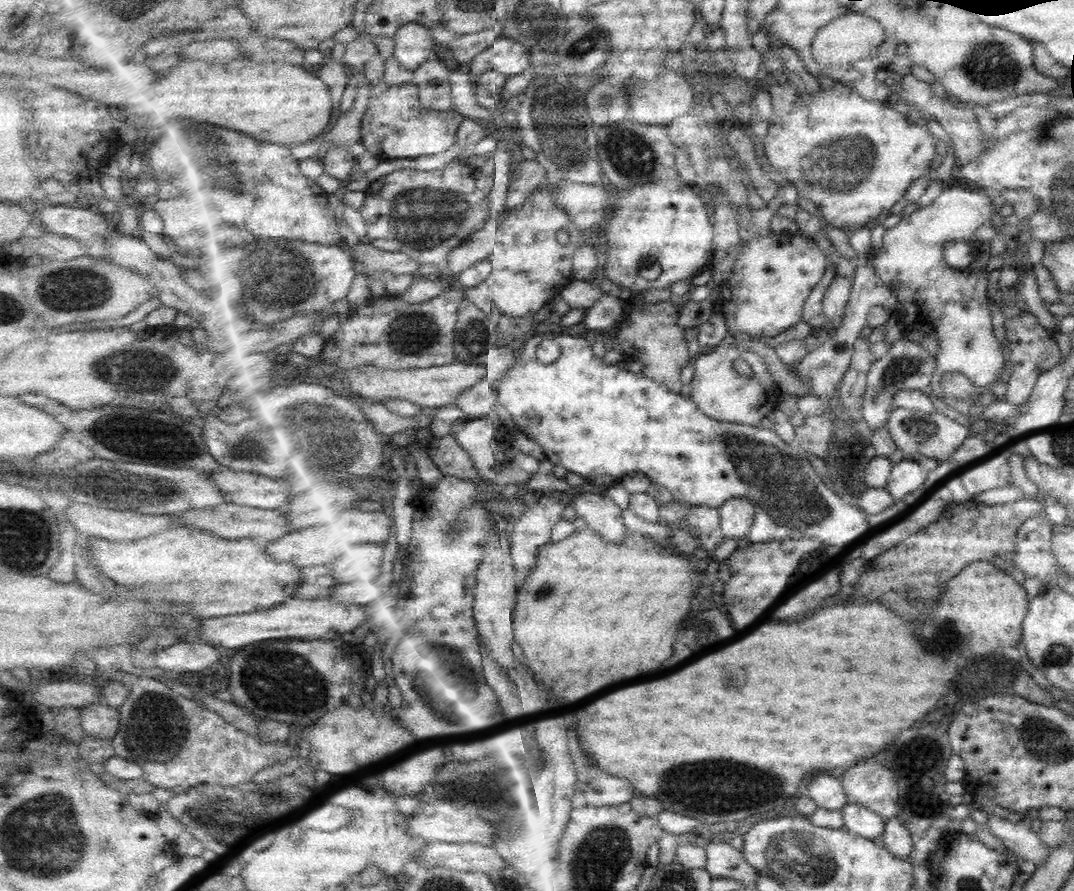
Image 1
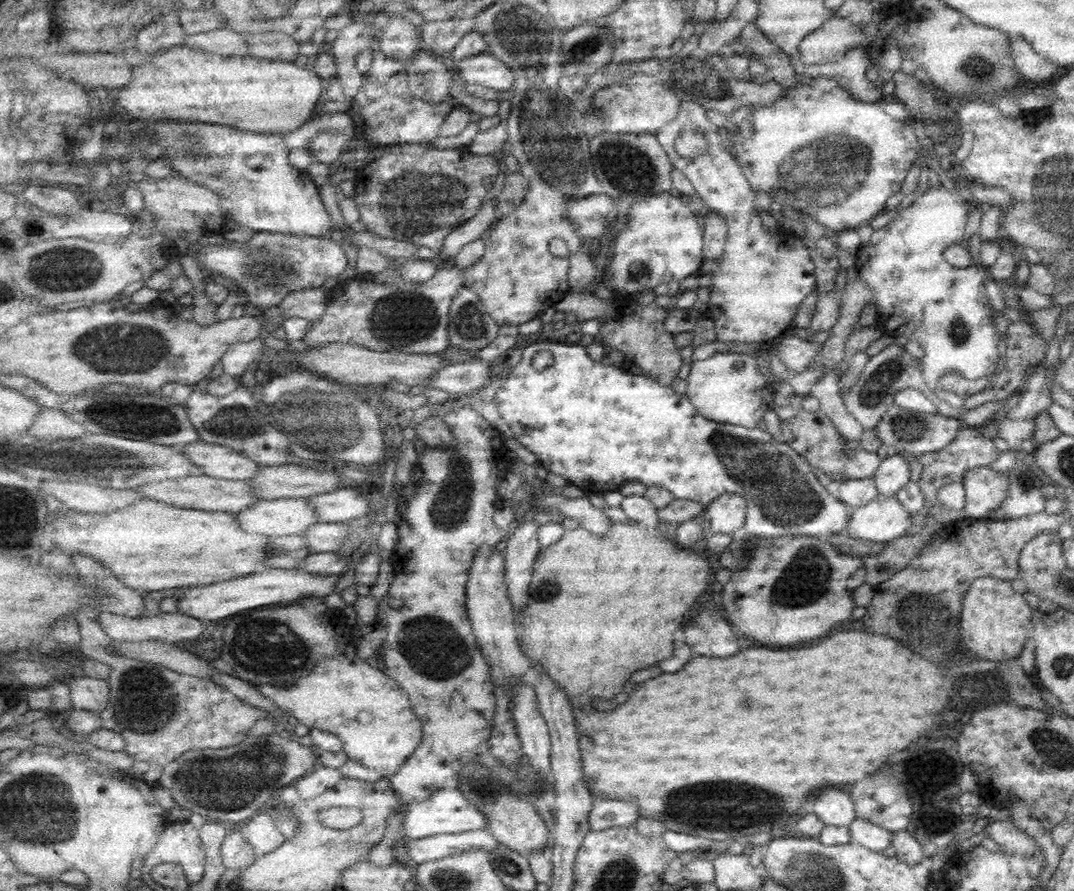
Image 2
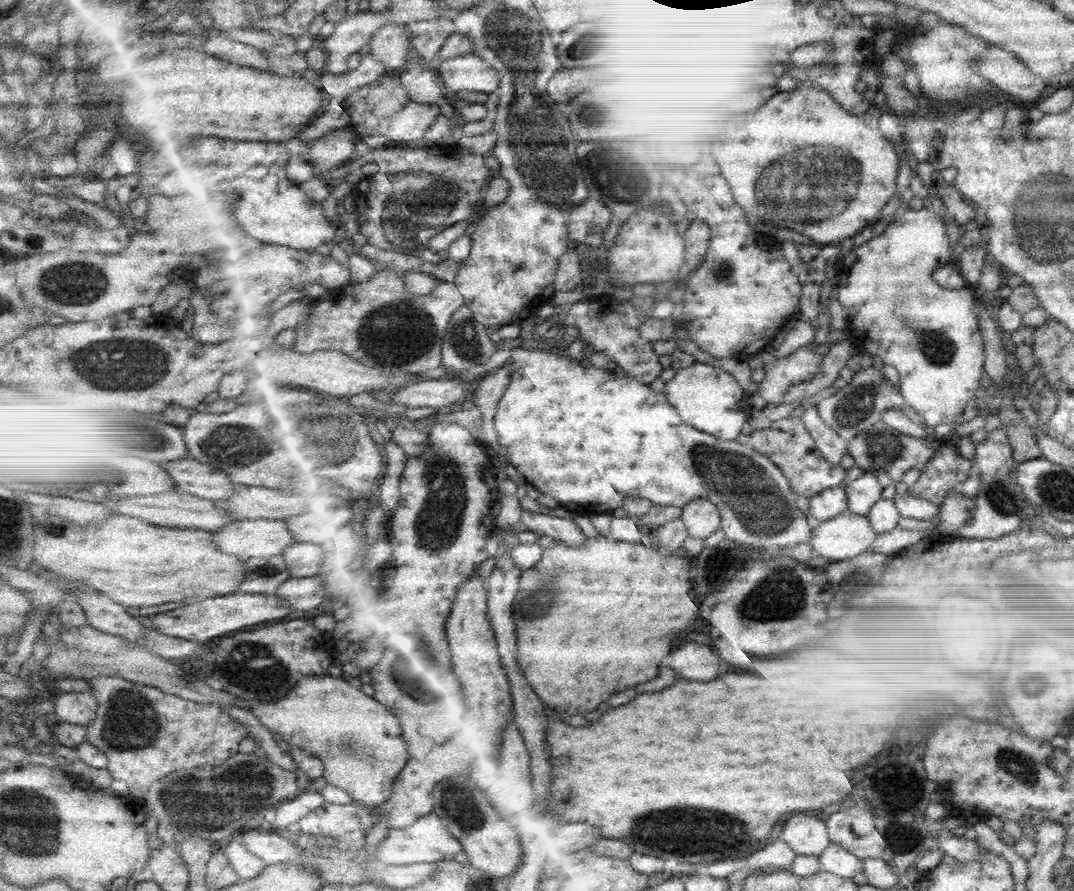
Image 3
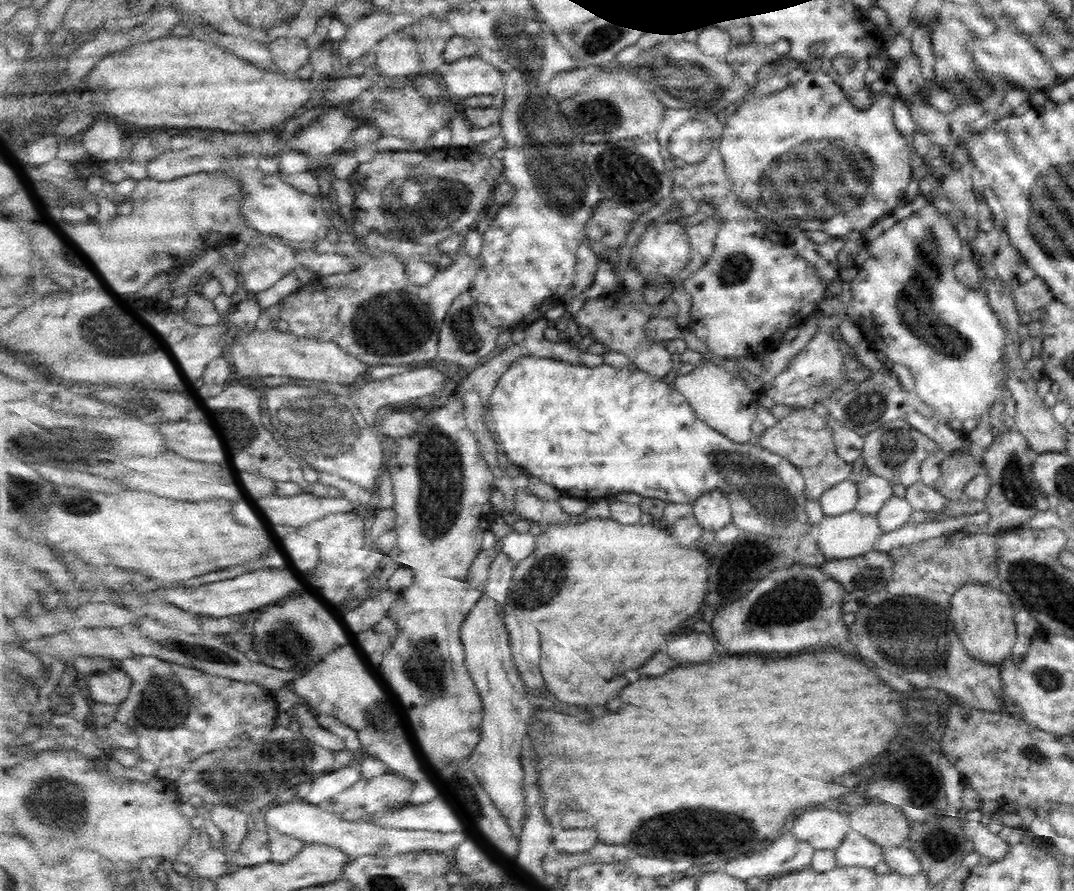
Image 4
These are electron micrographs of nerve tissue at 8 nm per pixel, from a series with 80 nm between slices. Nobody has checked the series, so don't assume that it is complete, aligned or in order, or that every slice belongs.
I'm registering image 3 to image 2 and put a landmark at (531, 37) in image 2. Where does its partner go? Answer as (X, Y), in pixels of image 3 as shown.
(522, 40)

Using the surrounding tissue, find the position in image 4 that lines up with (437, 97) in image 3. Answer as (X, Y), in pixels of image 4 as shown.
(444, 100)

